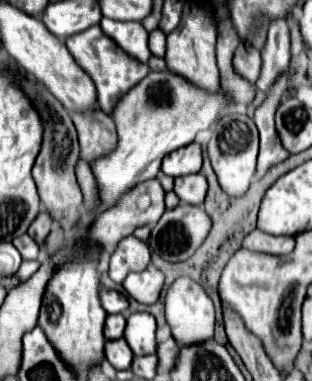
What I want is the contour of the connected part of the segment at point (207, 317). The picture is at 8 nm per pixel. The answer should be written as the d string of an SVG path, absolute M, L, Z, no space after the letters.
M188 276L174 280L166 292L164 304L166 320L176 342L192 344L194 340L214 336L214 304L196 280Z

